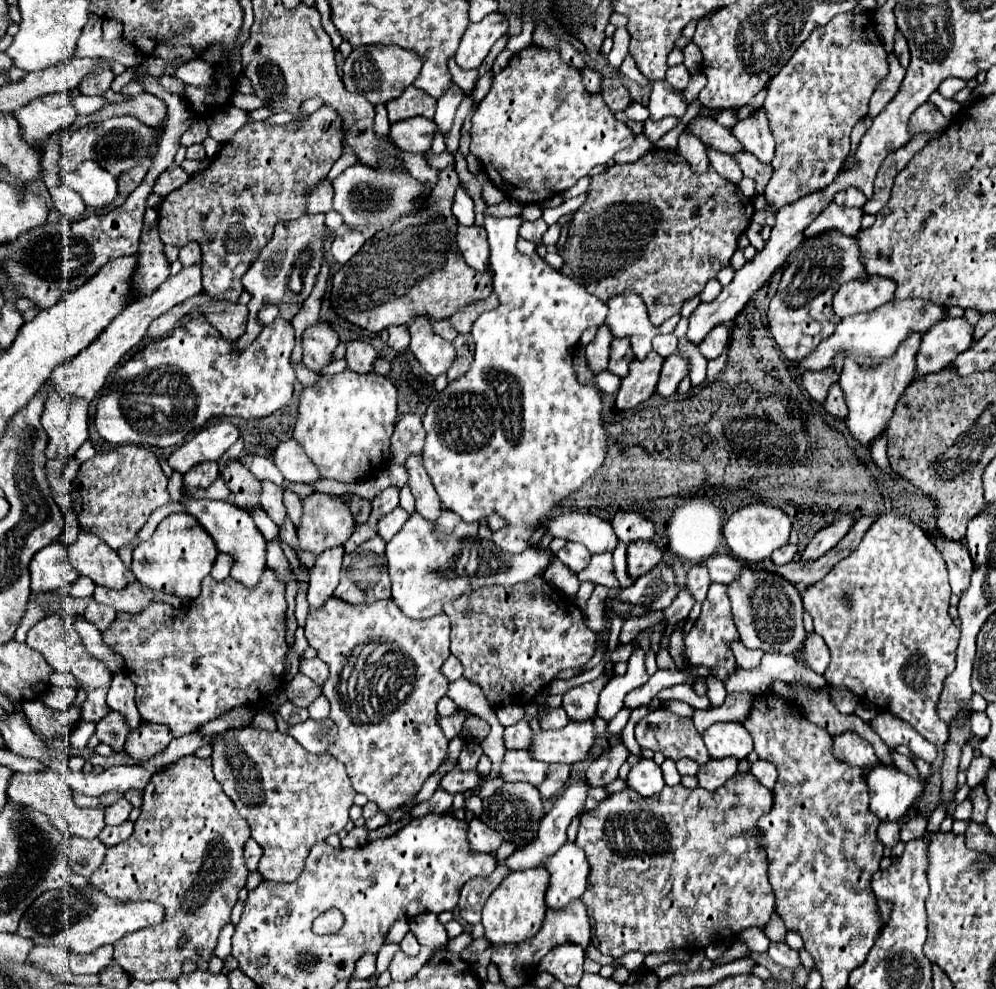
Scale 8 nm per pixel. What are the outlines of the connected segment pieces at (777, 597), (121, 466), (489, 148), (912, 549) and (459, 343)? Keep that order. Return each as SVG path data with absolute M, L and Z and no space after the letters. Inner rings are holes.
M743 570L735 582L729 584L729 598L733 606L733 620L741 642L751 650L793 654L805 642L803 602L797 588L783 576L763 570Z
M119 446L83 462L73 480L71 496L79 526L99 536L113 550L129 544L149 516L169 502L167 476L163 474L159 460L141 446Z
M531 44L517 52L509 64L493 76L489 94L473 114L469 150L505 198L517 200L519 204L539 204L575 186L575 182L587 176L595 166L605 166L619 150L631 146L633 140L633 132L607 110L603 98L587 92L581 72L563 62L559 48Z
M895 512L879 516L877 522L865 532L859 548L853 550L851 556L847 556L845 560L835 564L835 568L827 574L827 578L823 578L823 592L811 594L811 612L809 614L815 622L815 632L825 640L825 644L831 650L831 664L823 676L833 686L845 686L845 688L853 690L861 700L873 702L879 708L889 706L889 712L893 716L909 722L913 728L947 728L947 724L937 716L937 704L939 704L939 694L943 690L945 678L951 674L951 670L955 670L955 650L959 644L959 628L953 624L953 620L949 616L949 598L951 598L951 586L947 580L945 560L941 558L937 548L929 542L927 534L917 524L909 522L907 518L903 518ZM845 596L851 598L851 606L847 606Z
M459 334L453 342L453 346L457 350L457 360L447 374L449 382L453 382L455 378L461 378L469 370L469 366L473 362L473 352L475 352L475 342L473 342L471 334Z

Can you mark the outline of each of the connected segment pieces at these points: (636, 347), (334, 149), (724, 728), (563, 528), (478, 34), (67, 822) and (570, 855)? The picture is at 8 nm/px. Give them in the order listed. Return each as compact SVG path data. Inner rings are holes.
M627 290L623 294L617 294L615 298L609 298L607 308L609 308L607 322L605 322L607 328L611 330L611 334L615 338L629 336L635 357L639 360L644 360L647 352L651 350L653 336L673 332L679 318L681 318L679 314L675 314L663 326L655 328L649 322L647 308L643 306L643 300Z
M331 106L319 108L315 114L307 116L307 122L291 122L285 126L249 122L231 140L221 144L221 150L207 168L191 174L191 178L181 188L169 192L157 206L161 240L177 248L193 240L199 242L203 252L203 288L215 300L227 300L235 304L243 292L243 274L249 270L251 262L255 262L263 246L271 240L275 226L279 222L303 216L307 186L315 186L319 180L323 180L341 152L343 134L339 134L339 114L335 114Z
M717 722L717 724L709 726L707 732L703 734L703 742L713 760L721 760L721 758L729 758L729 756L743 760L753 750L751 734L747 734L743 724L739 724L739 722L737 724L735 722Z
M581 512L559 514L551 518L547 524L543 524L543 528L555 538L565 538L569 542L583 544L591 554L613 552L619 542L611 524L593 514Z
M501 12L489 14L477 24L469 24L455 52L455 62L459 64L459 68L479 68L485 56L489 54L491 46L507 32L507 28L507 18Z
M47 768L43 772L33 772L33 774L13 772L9 786L7 786L7 800L15 806L31 806L31 808L39 810L41 814L45 814L49 818L51 826L55 826L57 830L71 832L71 834L77 834L87 840L97 838L105 826L103 812L93 810L93 808L79 808L73 800L73 790L51 768Z
M565 842L559 848L559 852L551 854L551 858L547 858L547 862L543 866L551 874L549 888L547 888L547 896L545 896L545 902L547 902L549 908L553 908L553 910L565 908L571 900L583 896L583 892L587 888L587 868L589 868L587 866L587 858L583 854L583 848L573 846L573 842Z

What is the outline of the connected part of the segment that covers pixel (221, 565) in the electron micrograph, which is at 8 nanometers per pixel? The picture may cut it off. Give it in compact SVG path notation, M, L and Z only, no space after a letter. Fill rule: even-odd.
M219 554L215 560L215 566L211 570L213 580L225 580L231 572L231 562L233 562L233 558L227 558L227 554Z

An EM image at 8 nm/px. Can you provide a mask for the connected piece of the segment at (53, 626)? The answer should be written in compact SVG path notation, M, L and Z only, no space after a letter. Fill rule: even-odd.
M71 604L65 608L65 620L63 620L63 616L57 614L57 612L45 616L43 620L39 620L39 622L27 632L27 646L31 646L31 648L35 648L37 652L41 652L43 658L47 660L47 664L49 664L55 672L71 672L71 674L77 678L79 686L87 690L87 700L83 702L81 720L83 720L83 722L95 722L95 724L97 724L103 716L109 714L109 708L107 708L107 704L105 704L105 696L107 696L107 694L103 694L101 686L103 686L105 678L109 678L109 682L111 682L111 672L107 670L107 666L105 666L101 660L97 660L97 658L93 658L89 652L85 652L85 646L83 646L83 642L81 642L81 636L77 634L77 630L75 630L75 626L73 626L75 620L77 620L77 616L81 616L81 614L79 614Z

